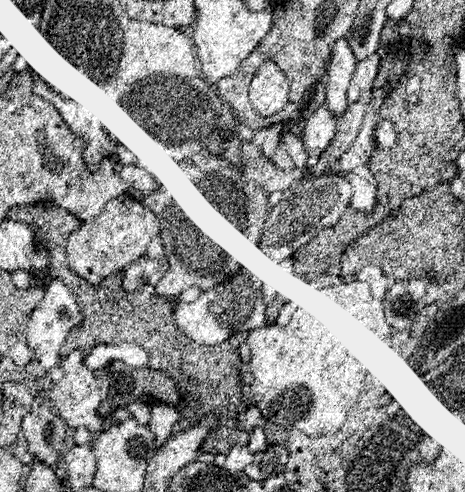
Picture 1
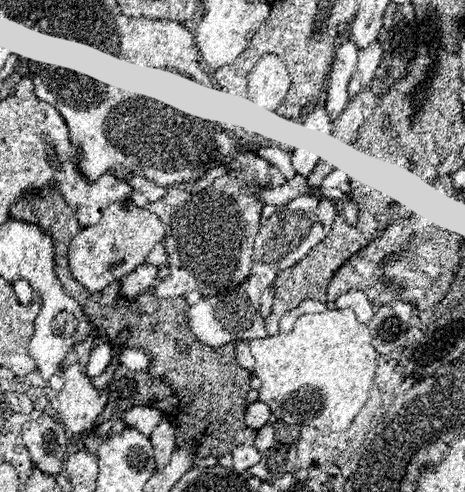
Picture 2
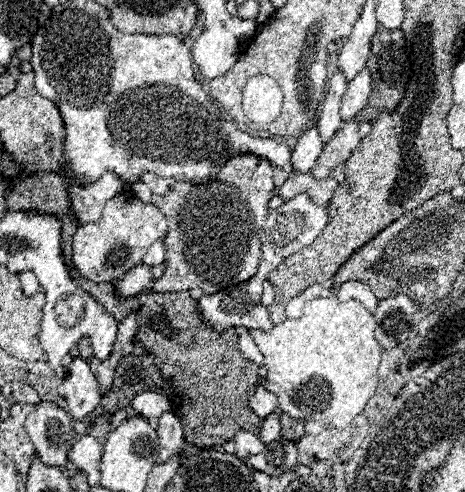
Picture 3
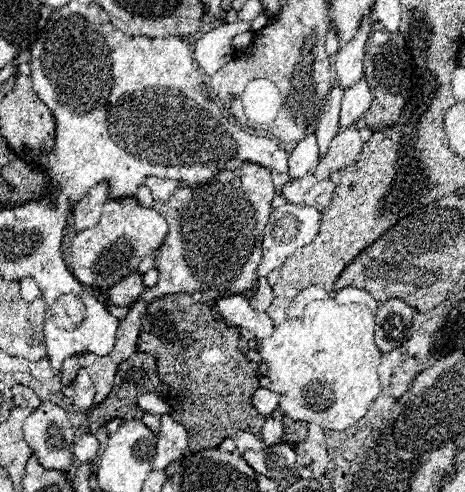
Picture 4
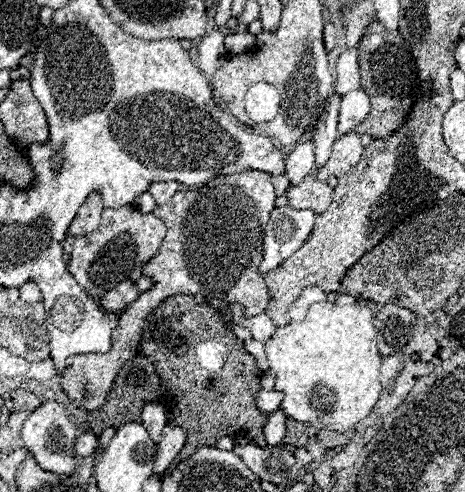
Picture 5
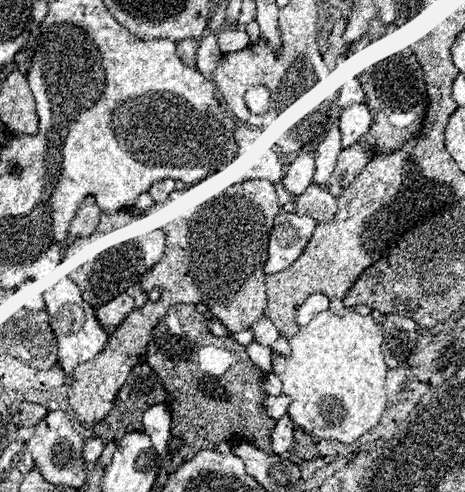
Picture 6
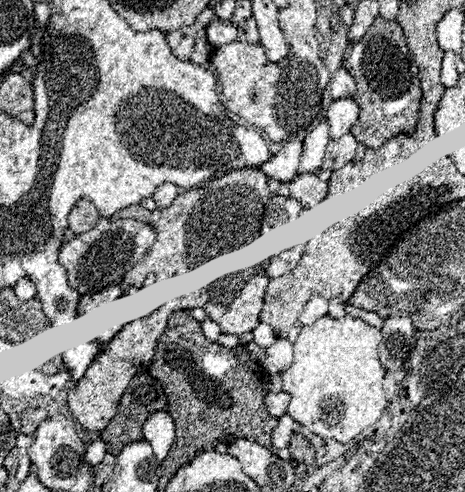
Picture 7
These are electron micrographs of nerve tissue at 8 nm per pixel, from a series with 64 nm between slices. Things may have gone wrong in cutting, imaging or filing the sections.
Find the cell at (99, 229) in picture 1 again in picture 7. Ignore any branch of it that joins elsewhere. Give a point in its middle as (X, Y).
(94, 261)

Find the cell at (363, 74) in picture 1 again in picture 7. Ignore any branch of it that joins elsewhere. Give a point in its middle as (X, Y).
(344, 113)

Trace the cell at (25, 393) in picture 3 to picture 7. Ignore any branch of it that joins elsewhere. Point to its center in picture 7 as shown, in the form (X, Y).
(32, 418)

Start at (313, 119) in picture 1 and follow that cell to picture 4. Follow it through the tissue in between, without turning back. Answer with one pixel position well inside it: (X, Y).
(302, 162)

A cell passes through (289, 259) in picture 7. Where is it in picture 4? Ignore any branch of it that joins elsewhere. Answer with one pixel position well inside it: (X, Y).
(290, 227)

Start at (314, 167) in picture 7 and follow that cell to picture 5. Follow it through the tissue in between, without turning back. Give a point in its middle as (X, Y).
(328, 132)

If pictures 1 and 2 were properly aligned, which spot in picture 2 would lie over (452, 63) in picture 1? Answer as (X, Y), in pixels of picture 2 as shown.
(457, 44)

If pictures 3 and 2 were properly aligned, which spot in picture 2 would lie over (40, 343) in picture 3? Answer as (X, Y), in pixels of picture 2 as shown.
(34, 358)

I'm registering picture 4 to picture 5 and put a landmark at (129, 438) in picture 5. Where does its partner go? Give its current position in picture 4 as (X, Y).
(129, 438)

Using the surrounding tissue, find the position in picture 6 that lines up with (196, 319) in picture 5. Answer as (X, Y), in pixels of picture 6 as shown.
(199, 324)

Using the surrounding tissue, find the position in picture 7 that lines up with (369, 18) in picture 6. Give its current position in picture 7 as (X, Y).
(368, 14)

